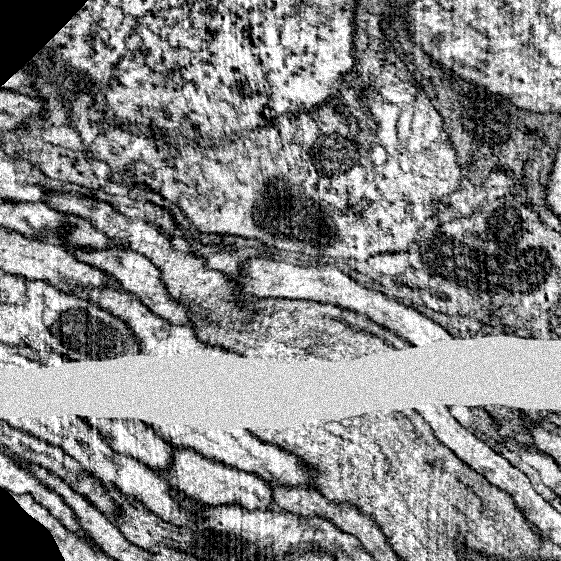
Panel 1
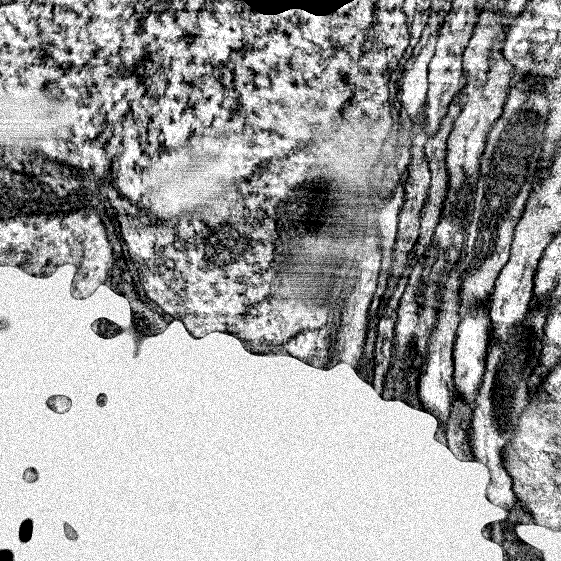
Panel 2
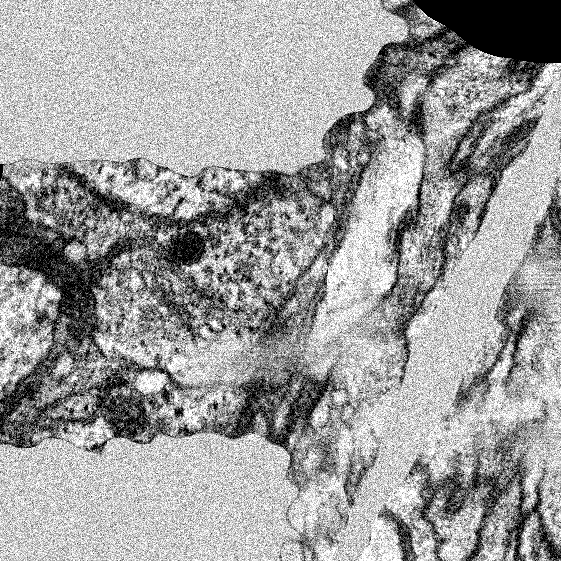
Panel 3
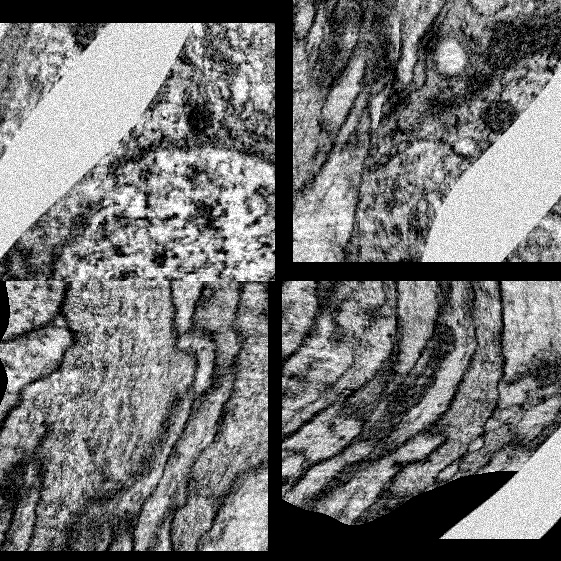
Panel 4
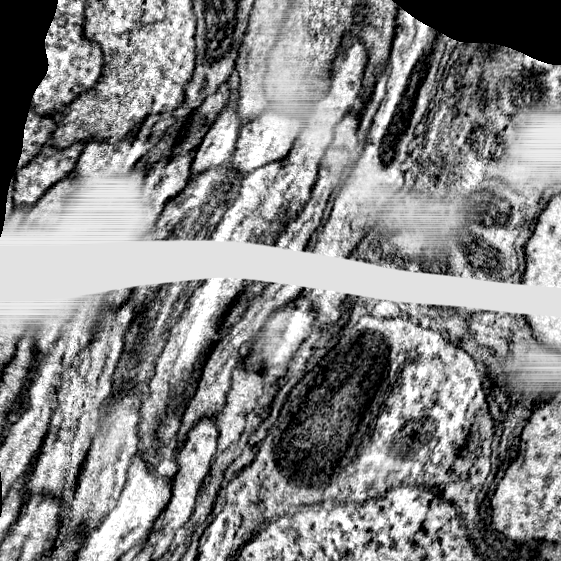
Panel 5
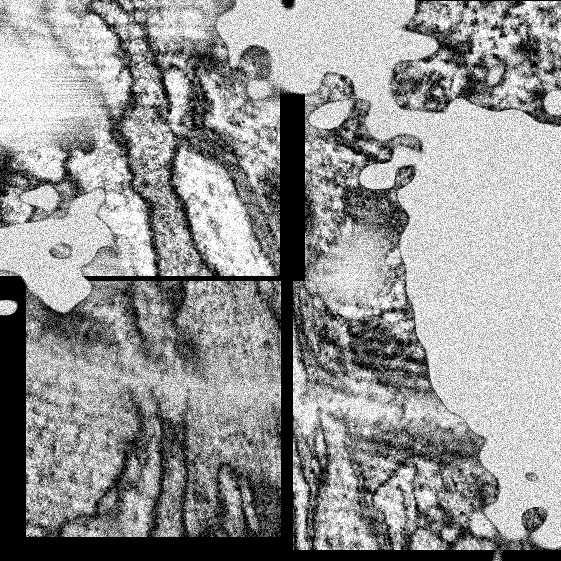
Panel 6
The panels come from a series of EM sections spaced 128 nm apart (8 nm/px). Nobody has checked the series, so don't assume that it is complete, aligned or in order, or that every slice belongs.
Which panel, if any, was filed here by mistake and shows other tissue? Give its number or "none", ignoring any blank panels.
none

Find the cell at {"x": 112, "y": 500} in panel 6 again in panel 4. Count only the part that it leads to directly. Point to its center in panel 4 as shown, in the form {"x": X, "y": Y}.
{"x": 186, "y": 285}

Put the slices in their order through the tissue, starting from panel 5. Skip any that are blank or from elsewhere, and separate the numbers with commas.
5, 2, 1, 6, 4, 3

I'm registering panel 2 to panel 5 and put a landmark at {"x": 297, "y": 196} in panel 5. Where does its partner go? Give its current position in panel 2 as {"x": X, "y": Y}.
{"x": 397, "y": 356}

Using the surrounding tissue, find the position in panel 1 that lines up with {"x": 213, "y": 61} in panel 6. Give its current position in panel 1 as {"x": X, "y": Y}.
{"x": 170, "y": 170}

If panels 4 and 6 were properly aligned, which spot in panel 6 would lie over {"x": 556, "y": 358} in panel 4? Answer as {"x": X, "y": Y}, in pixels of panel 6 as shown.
{"x": 222, "y": 132}

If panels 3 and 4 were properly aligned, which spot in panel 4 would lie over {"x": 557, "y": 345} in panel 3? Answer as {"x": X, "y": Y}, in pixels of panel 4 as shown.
{"x": 119, "y": 496}

